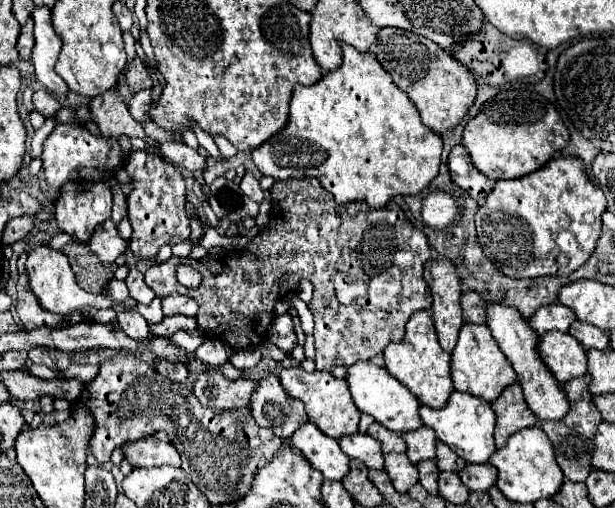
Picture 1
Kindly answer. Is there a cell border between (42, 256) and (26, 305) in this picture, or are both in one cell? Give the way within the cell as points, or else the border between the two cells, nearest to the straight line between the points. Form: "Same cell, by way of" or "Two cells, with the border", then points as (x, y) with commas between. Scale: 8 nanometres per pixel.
Two cells, with the border (28, 249), (29, 255), (25, 268), (30, 291), (34, 293), (35, 298), (38, 299), (39, 306), (43, 310), (65, 317)

